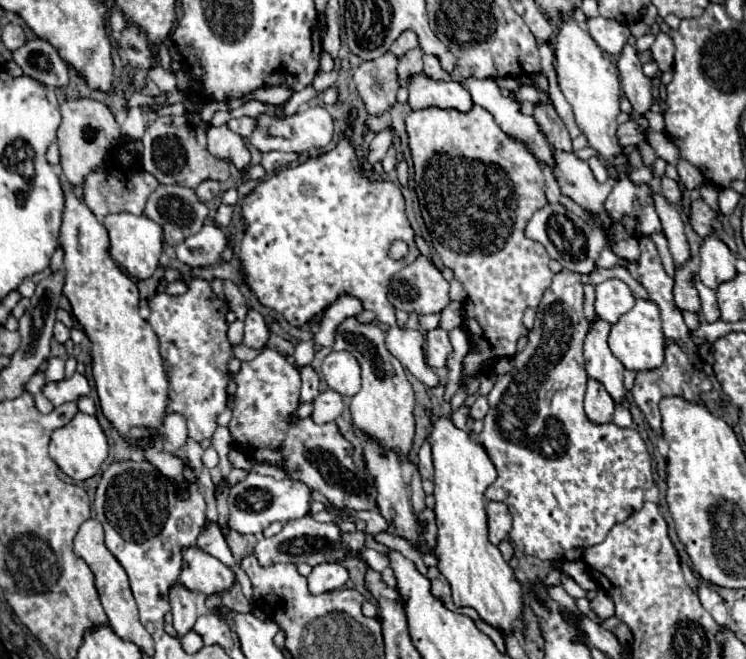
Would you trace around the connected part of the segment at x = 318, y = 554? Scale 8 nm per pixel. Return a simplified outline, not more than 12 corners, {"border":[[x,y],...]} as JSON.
{"border":[[311,515],[259,539],[261,567],[341,561],[365,545]]}

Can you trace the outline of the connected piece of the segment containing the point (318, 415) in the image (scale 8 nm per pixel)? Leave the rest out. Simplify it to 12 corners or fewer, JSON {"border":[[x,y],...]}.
{"border":[[337,391],[319,393],[313,401],[313,421],[335,421],[345,409]]}

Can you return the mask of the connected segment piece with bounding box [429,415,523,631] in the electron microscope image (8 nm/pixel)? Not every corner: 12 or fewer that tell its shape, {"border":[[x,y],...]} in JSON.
{"border":[[449,415],[429,435],[439,571],[511,631],[523,589],[487,537],[483,445]]}

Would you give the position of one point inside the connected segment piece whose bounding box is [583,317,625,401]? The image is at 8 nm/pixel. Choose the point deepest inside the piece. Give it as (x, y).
(600, 362)

